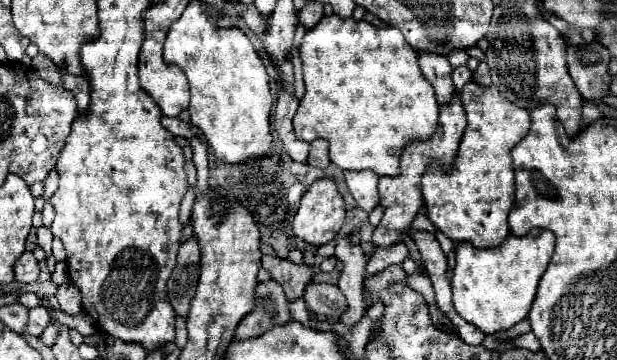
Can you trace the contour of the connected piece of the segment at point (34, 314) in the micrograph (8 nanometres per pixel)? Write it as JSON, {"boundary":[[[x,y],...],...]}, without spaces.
{"boundary":[[[39,305],[39,307],[33,307],[33,309],[29,309],[27,333],[31,333],[31,335],[39,337],[39,335],[43,333],[43,329],[47,327],[47,323],[49,323],[49,313],[47,313],[47,309],[45,309],[43,305]]]}

